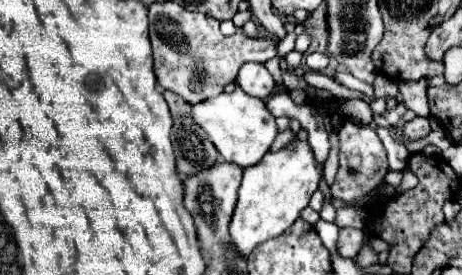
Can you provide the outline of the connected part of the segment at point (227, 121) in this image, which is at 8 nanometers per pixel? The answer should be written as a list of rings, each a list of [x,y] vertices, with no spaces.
[[[236,80],[235,85],[235,92],[231,94],[225,92],[215,98],[207,98],[199,104],[193,104],[193,120],[207,132],[207,136],[211,138],[213,146],[217,148],[223,160],[247,168],[263,158],[263,154],[269,150],[269,146],[277,136],[277,128],[275,118],[265,108],[265,102],[245,94]]]

